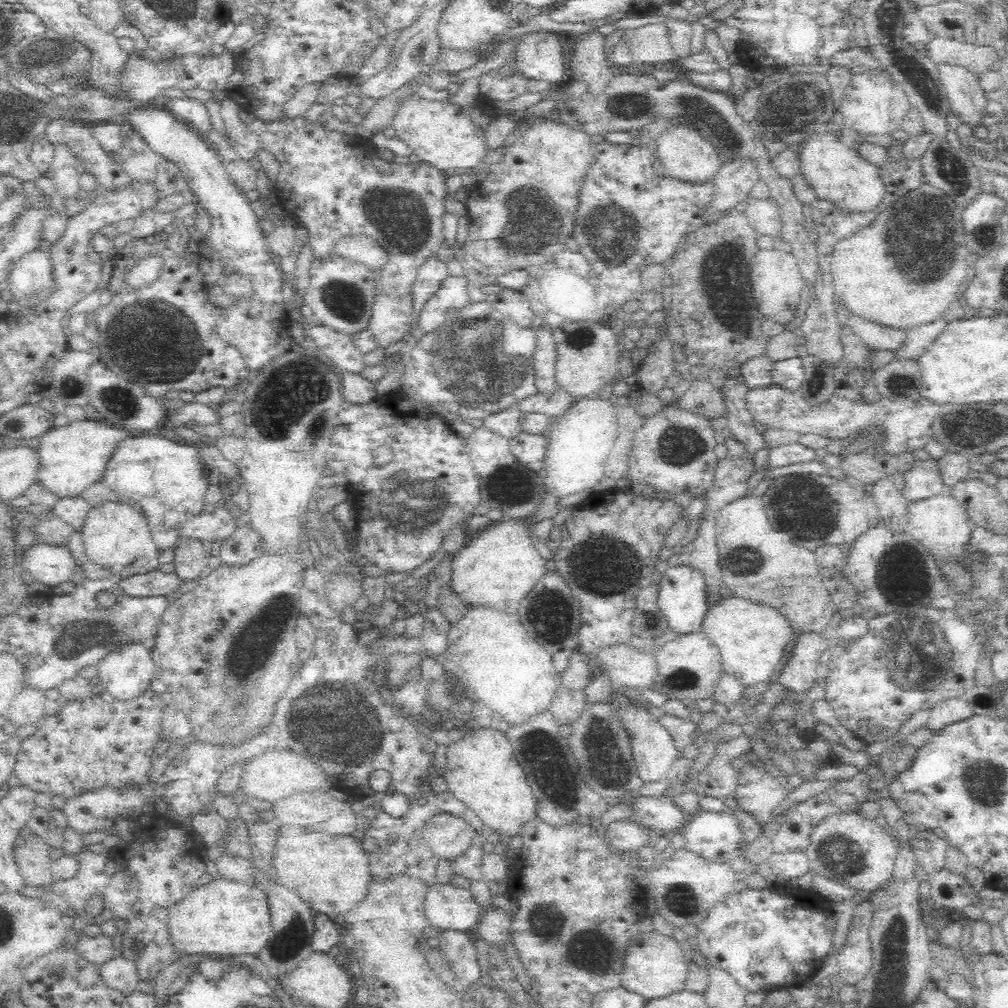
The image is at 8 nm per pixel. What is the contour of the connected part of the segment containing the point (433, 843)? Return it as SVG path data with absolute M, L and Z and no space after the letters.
M436 812L423 829L422 839L439 859L451 859L464 854L481 837L461 816Z

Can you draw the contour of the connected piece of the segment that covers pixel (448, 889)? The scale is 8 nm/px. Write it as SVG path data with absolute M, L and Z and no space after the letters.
M466 882L429 886L425 902L426 921L431 927L474 934L481 927L484 908L476 902Z

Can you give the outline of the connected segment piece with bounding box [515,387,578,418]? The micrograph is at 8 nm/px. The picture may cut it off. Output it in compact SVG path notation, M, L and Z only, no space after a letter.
M562 387L550 394L536 393L531 397L520 399L515 406L522 413L540 413L551 418L564 414L577 400L577 397L568 394Z

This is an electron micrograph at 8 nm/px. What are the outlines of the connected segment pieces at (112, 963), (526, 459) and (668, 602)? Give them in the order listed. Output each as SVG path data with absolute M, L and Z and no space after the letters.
M121 952L105 963L102 965L101 974L108 986L122 990L127 995L143 987L135 962L123 956Z
M520 432L509 439L509 449L520 468L526 472L537 473L542 470L542 460L547 440L545 435L534 435Z
M691 564L662 566L657 581L659 583L659 607L665 612L669 625L677 633L693 633L699 630L705 610L709 606L709 595L704 573Z

